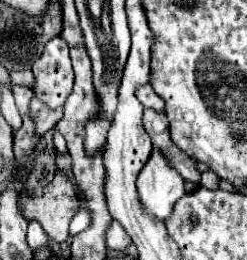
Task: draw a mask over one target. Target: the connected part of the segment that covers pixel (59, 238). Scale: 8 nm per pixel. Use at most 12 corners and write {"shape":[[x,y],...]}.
{"shape":[[62,173],[40,191],[22,193],[26,221],[64,243],[80,209],[74,183]]}

